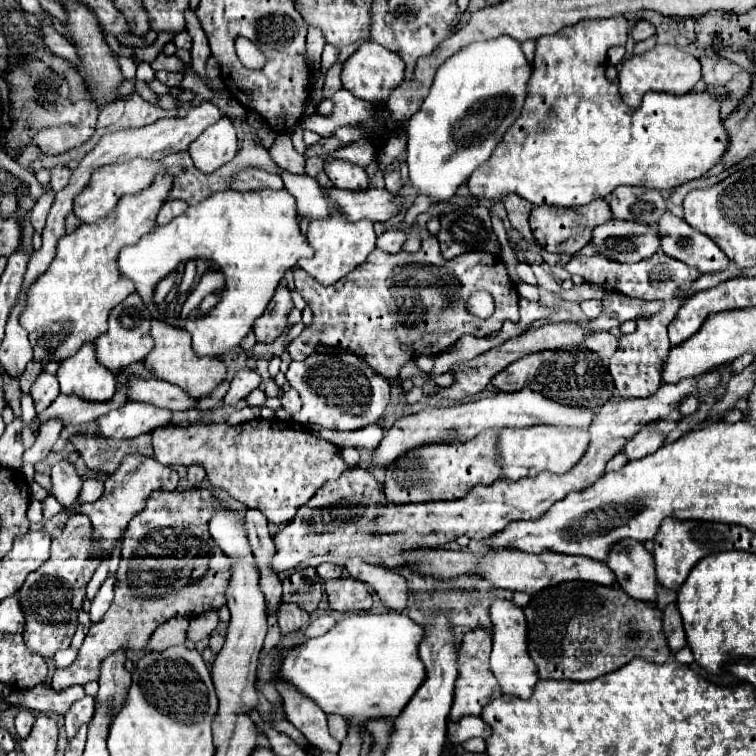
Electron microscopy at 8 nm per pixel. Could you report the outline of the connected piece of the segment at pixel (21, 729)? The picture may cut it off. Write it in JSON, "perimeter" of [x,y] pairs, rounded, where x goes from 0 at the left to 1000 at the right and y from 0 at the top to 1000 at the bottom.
{"perimeter":[[[26,940],[26,943],[21,946],[19,962],[21,962],[21,970],[24,970],[26,978],[37,975],[37,970],[40,970],[40,964],[42,964],[42,959],[45,959],[45,951],[48,951],[48,946],[40,943],[40,940]]]}

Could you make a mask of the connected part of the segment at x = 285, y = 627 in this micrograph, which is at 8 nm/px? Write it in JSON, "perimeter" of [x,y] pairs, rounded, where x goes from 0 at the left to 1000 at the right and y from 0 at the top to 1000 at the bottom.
{"perimeter":[[[373,798],[368,806],[368,824],[376,840],[394,835],[397,829],[407,827],[407,811],[399,808],[394,800],[384,800],[384,798]]]}

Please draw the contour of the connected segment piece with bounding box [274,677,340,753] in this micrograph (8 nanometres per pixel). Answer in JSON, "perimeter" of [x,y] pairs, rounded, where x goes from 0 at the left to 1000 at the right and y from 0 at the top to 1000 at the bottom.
{"perimeter":[[[362,896],[365,911],[373,919],[373,935],[378,940],[378,951],[402,970],[402,975],[410,980],[413,988],[421,988],[423,993],[439,993],[447,996],[450,983],[437,975],[431,962],[431,943],[415,933],[407,922],[399,922],[397,917],[389,917],[384,906],[373,906],[368,896]]]}

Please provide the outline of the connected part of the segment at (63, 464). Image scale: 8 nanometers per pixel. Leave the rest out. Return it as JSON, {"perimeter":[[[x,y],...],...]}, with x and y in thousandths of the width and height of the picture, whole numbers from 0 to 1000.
{"perimeter":[[[77,610],[69,618],[69,655],[77,660],[77,665],[85,673],[93,673],[101,668],[103,652],[108,647],[108,634],[103,631],[98,615],[93,615],[90,610]]]}

